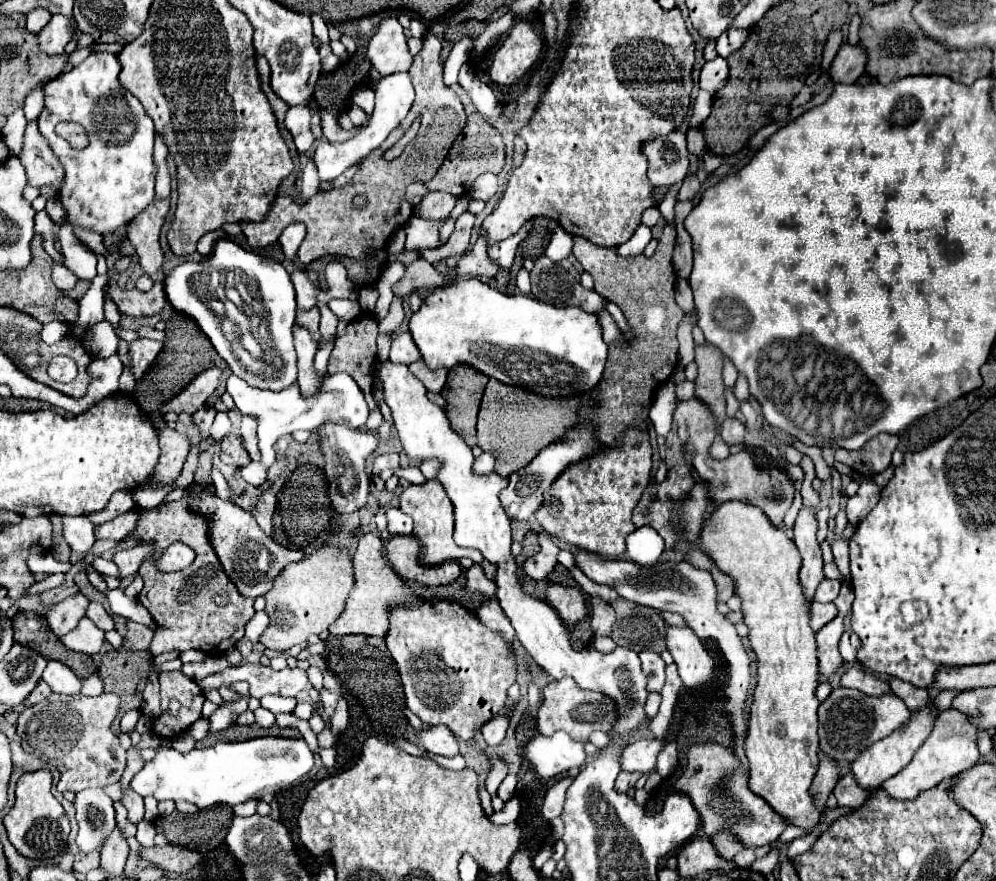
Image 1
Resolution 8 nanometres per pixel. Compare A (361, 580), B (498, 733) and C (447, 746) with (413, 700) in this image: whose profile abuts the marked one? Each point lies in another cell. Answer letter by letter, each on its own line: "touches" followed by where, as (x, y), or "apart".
A: touches (392, 610)
B: touches (491, 719)
C: touches (447, 728)

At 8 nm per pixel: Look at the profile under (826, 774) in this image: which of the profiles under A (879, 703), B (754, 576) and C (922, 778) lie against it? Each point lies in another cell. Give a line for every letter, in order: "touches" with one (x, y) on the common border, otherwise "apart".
A: touches (829, 756)
B: touches (811, 783)
C: apart

